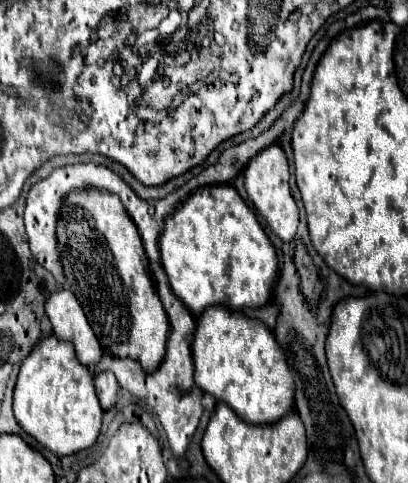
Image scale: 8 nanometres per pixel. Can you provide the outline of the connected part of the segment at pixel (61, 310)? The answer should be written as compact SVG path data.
M71 290L53 292L45 302L45 312L51 320L53 334L59 340L71 342L75 346L79 362L93 370L93 366L101 360L101 346L75 294L71 294Z

